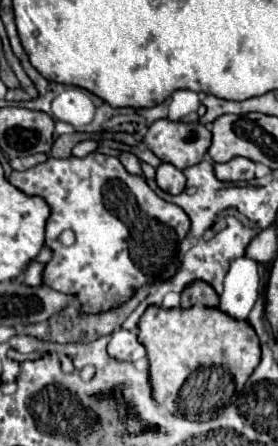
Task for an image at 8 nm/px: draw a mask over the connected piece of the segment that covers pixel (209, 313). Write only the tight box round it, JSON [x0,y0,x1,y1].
[139,306,261,422]

